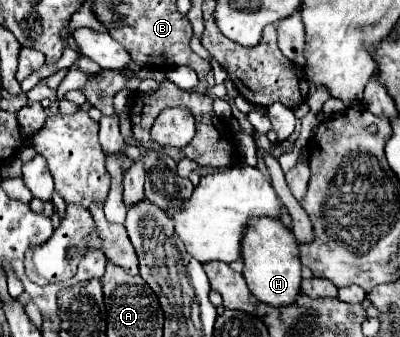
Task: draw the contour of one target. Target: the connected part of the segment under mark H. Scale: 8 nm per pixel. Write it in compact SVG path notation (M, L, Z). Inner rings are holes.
M270 217L252 219L242 239L242 259L244 259L244 279L248 283L248 289L256 295L256 299L272 307L286 307L296 301L302 283L300 251L292 231L286 229L282 221Z

